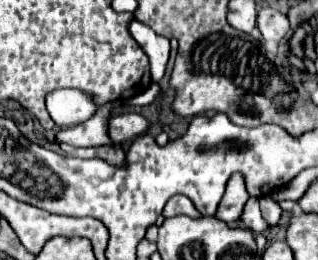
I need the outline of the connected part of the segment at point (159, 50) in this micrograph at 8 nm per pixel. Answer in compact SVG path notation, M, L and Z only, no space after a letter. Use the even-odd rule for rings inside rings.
M136 19L132 20L129 25L129 32L132 38L140 44L140 48L146 52L150 58L150 73L153 83L158 83L164 76L166 62L170 56L170 42L164 36L158 36L154 30L142 24Z

